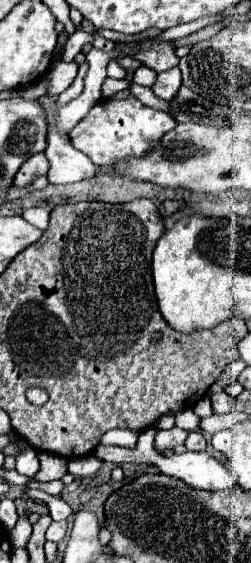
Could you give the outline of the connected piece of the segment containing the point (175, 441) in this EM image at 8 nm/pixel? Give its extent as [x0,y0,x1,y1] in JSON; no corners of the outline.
[155,427,189,453]

